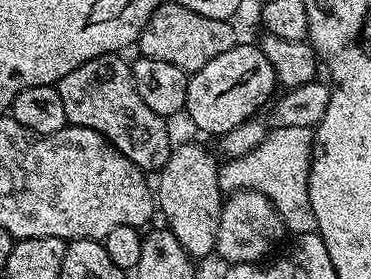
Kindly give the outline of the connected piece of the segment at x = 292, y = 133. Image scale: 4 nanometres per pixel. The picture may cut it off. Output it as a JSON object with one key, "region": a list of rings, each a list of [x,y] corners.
{"region":[[[276,126],[257,148],[245,156],[228,158],[219,168],[219,189],[224,192],[256,190],[273,204],[284,227],[292,235],[314,234],[317,227],[313,204],[309,204],[309,172],[311,171],[311,143],[313,130],[309,127]]]}

